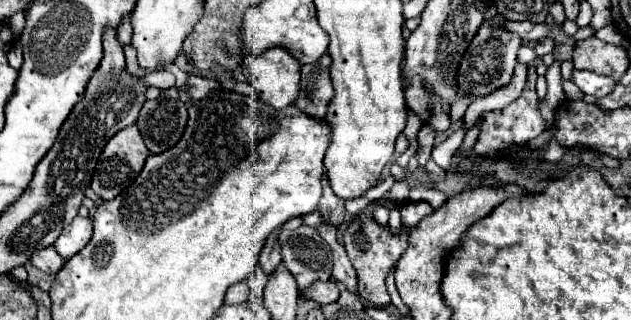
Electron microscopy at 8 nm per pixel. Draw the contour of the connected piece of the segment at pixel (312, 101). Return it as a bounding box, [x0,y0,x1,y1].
[296,55,334,119]

